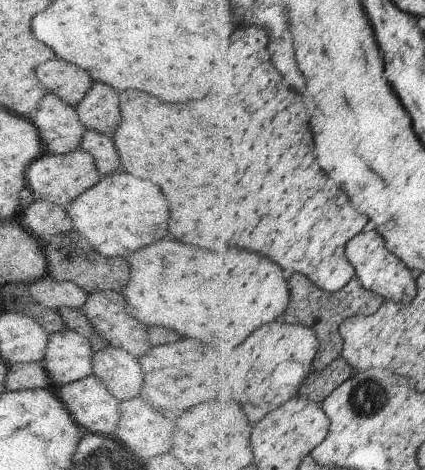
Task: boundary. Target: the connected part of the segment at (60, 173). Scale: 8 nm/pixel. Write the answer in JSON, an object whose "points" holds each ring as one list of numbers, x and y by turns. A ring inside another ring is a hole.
{"points":[[81,148,68,154,55,155,45,152,33,160,24,173,26,187,33,193,34,201,42,199,63,208,67,208,88,189,97,185,102,177,93,156]]}

